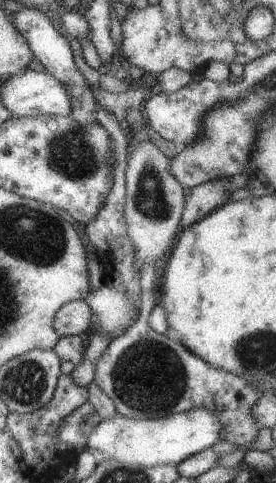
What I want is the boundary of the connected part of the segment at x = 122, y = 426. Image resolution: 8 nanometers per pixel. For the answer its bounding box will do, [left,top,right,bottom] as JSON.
[86,408,223,467]

